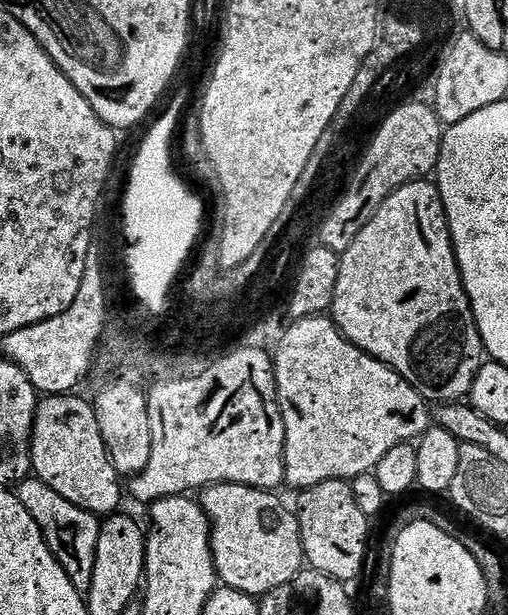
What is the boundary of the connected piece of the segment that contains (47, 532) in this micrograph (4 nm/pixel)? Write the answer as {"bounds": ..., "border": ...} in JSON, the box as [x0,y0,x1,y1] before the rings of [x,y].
{"bounds":[16,478,99,594],"border":[[[27,478],[17,485],[16,495],[19,502],[32,514],[32,518],[36,518],[44,534],[44,542],[48,542],[56,562],[60,562],[64,574],[68,574],[72,586],[76,586],[76,590],[83,594],[89,592],[92,570],[96,570],[99,517],[68,502],[67,498],[62,498],[50,486],[35,478]]]}

